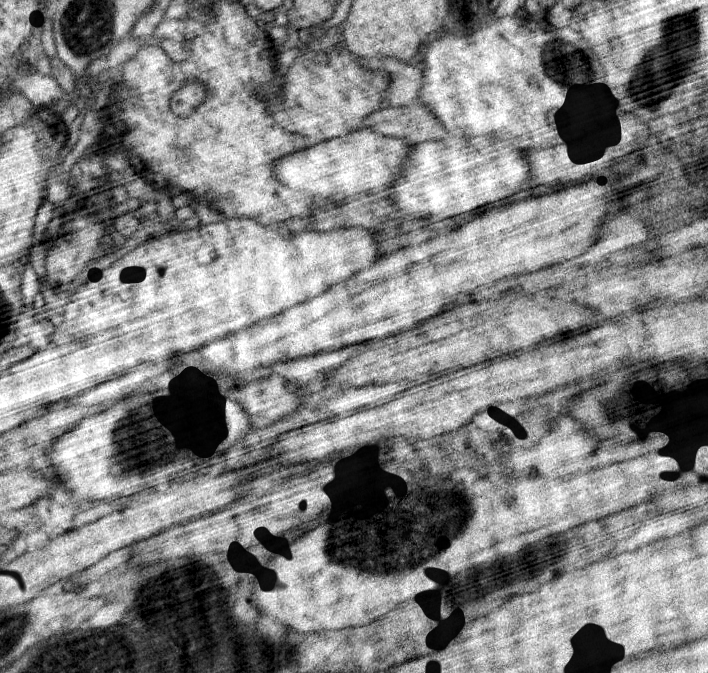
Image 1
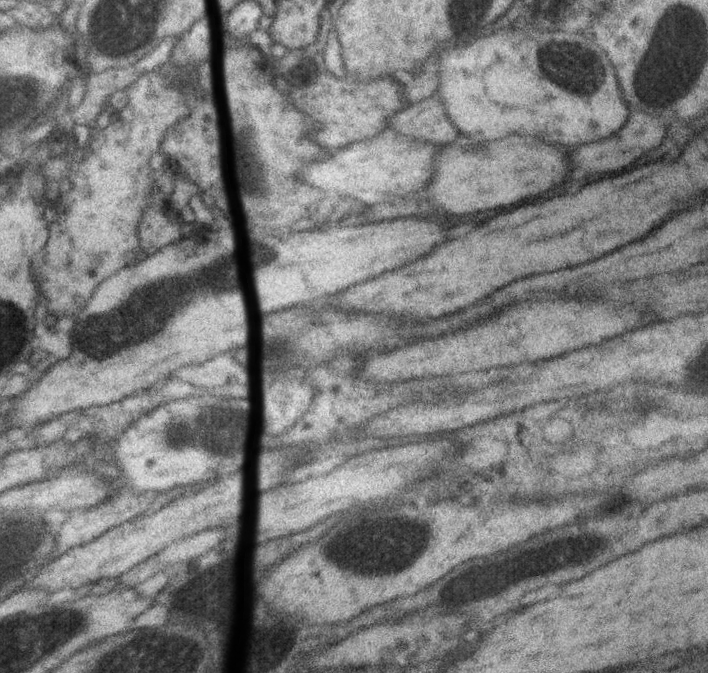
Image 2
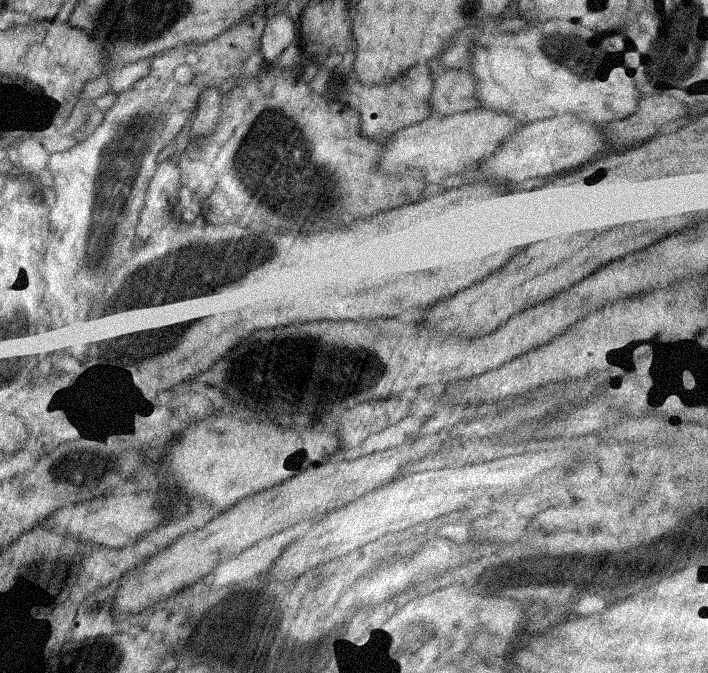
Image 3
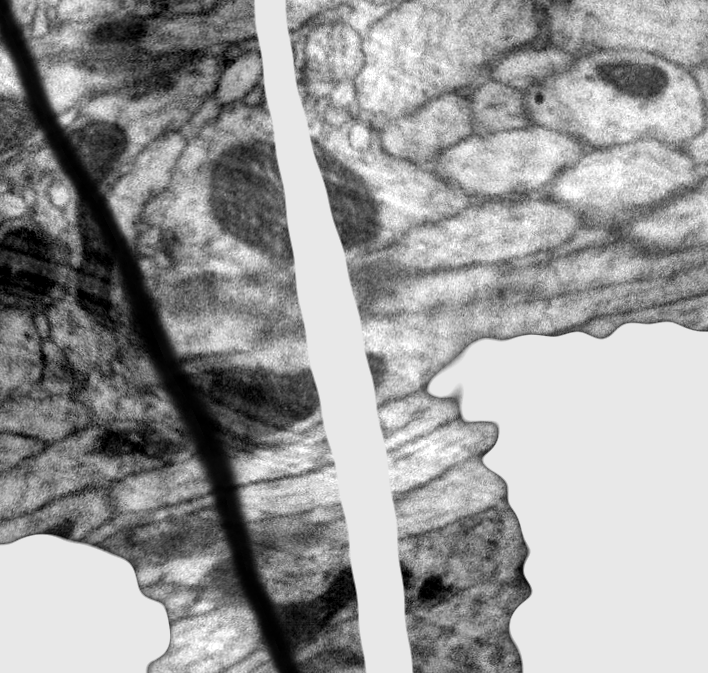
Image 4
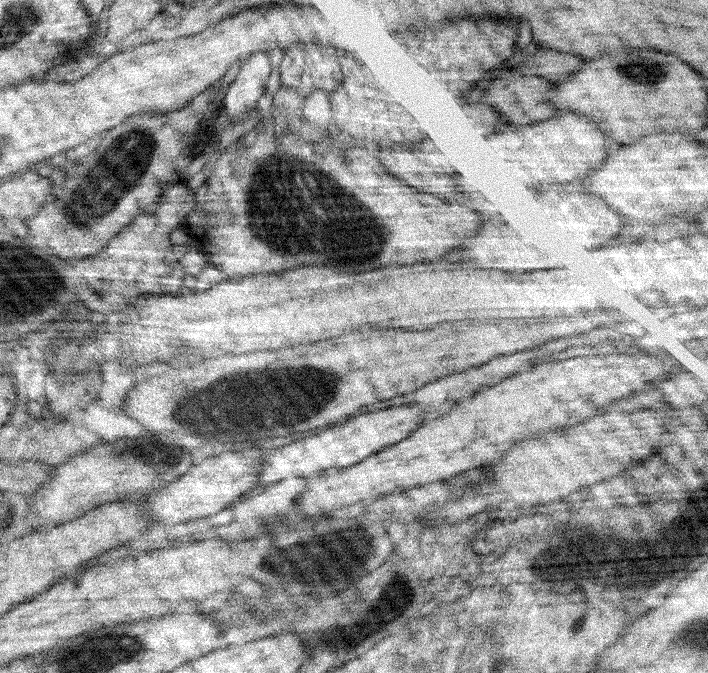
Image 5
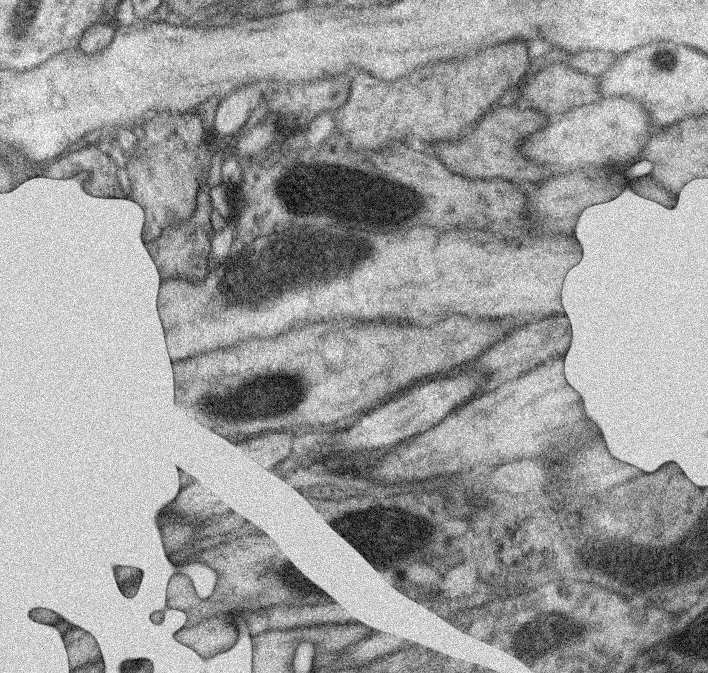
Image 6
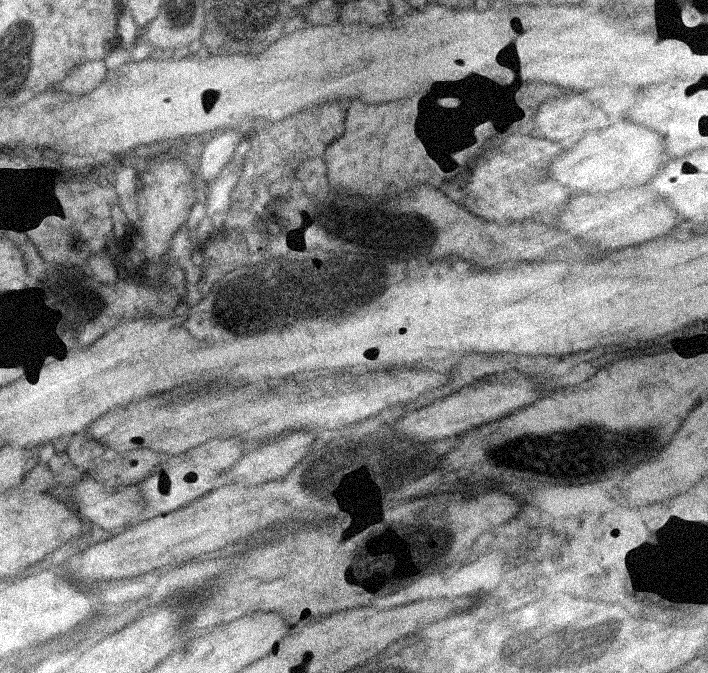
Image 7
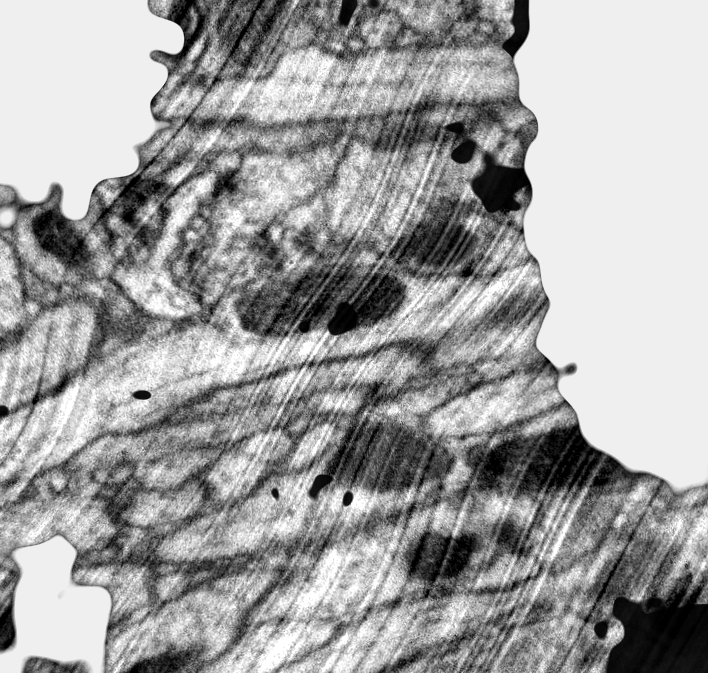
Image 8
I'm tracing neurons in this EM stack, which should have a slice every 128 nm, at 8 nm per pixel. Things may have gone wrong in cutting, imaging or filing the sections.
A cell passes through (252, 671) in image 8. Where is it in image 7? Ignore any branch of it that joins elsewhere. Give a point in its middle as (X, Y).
(213, 658)

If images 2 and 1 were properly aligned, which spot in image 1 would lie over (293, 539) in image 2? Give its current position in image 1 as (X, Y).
(320, 539)

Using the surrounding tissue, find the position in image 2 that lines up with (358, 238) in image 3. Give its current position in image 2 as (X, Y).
(337, 251)

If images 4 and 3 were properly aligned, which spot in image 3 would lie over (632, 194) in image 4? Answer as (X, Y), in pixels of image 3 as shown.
(599, 161)

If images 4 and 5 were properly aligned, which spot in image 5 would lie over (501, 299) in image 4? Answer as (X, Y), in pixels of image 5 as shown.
(491, 306)

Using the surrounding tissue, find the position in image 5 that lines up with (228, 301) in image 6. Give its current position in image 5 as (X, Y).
(215, 328)

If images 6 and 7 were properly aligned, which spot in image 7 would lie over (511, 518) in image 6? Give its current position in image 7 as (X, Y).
(507, 525)

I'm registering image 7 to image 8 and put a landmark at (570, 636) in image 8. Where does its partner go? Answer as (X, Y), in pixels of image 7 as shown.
(563, 632)

